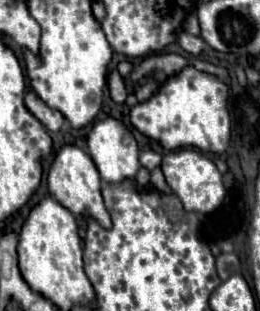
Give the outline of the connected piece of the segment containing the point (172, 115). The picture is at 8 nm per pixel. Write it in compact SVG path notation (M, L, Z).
M185 66L175 76L167 78L153 98L133 106L129 120L135 130L161 144L165 150L197 148L201 152L223 154L231 140L227 94L229 86L221 78L199 72L193 66Z

